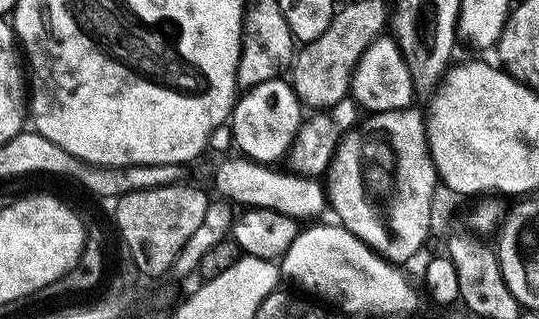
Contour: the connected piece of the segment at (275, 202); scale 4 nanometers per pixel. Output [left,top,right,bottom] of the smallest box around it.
[215,158,325,222]

